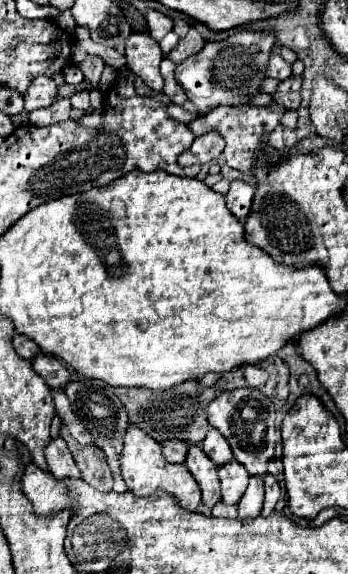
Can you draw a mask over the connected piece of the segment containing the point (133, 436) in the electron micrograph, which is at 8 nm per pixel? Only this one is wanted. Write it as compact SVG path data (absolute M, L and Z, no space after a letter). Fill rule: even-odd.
M129 424L125 432L125 446L121 452L121 476L129 488L129 492L137 496L153 496L159 490L171 494L177 498L177 502L185 510L195 510L201 504L201 490L195 482L195 478L189 474L189 470L183 464L169 464L161 456L161 446L157 440L149 438L137 424ZM135 456L135 460L133 460Z

